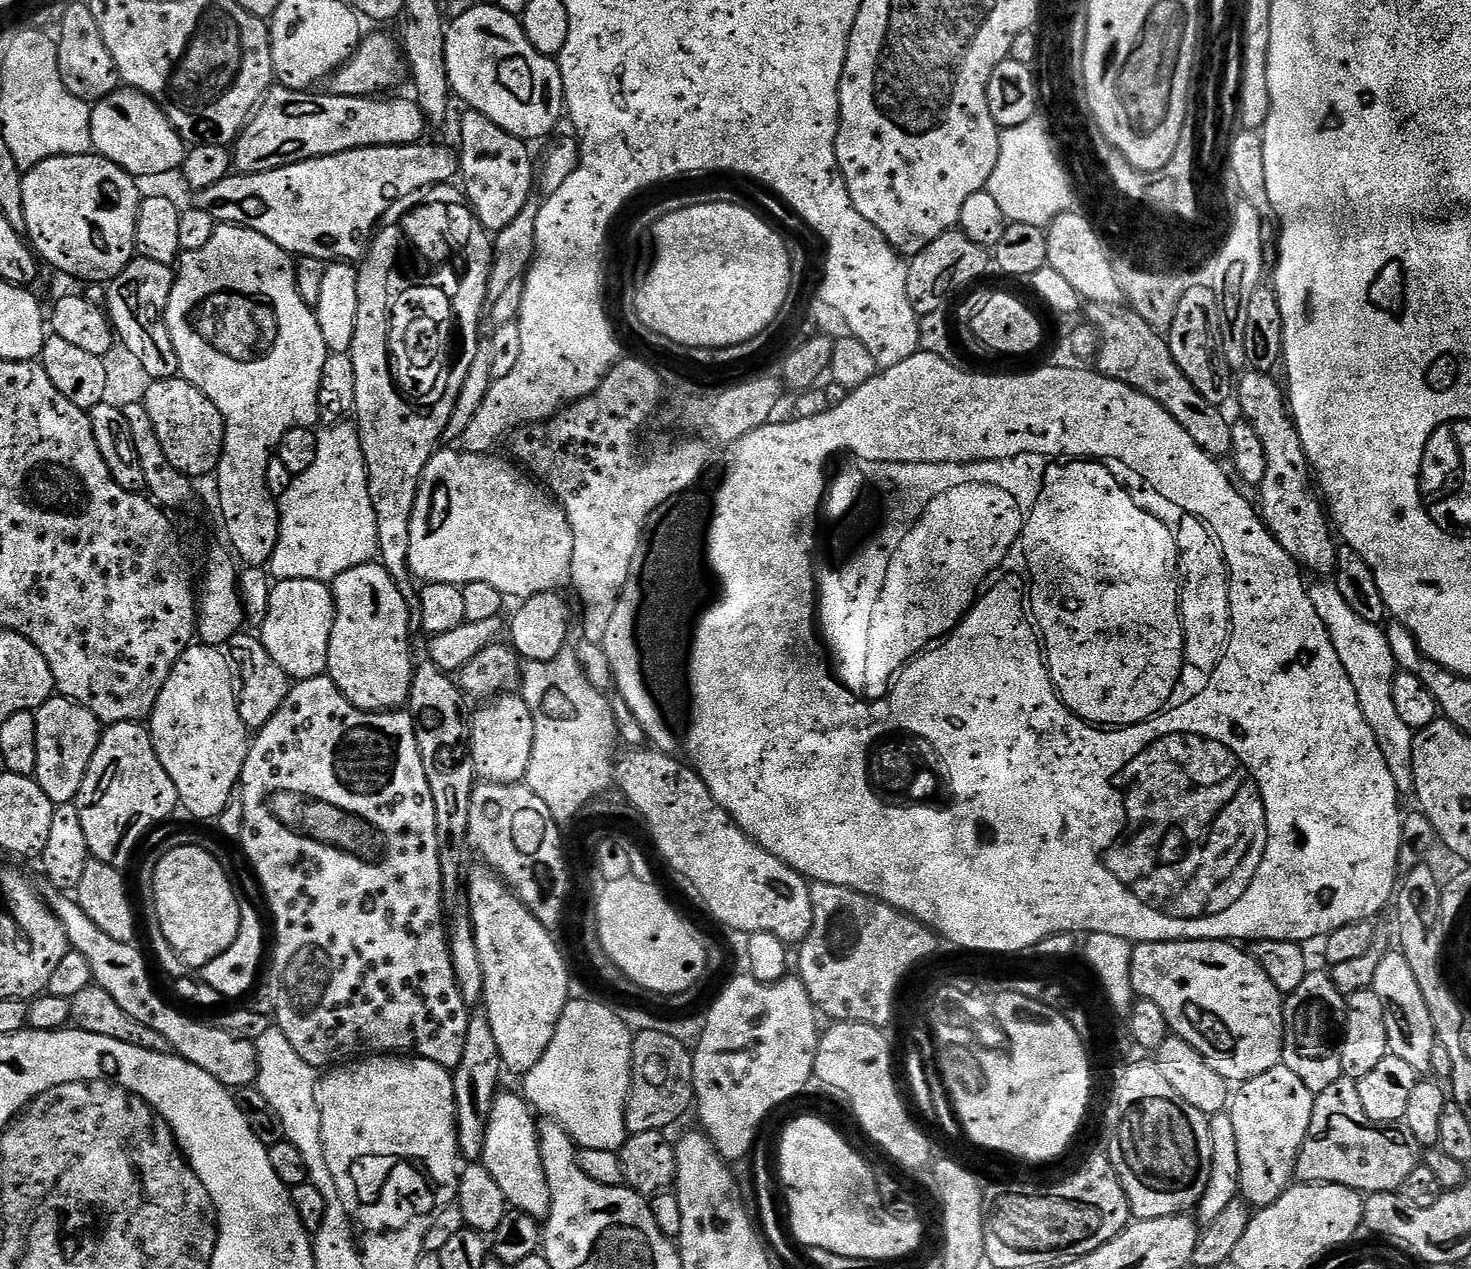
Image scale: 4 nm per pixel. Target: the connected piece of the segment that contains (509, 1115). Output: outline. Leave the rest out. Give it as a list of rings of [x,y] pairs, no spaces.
[[[497,1091],[492,1098],[482,1163],[490,1178],[494,1178],[502,1190],[509,1209],[525,1212],[533,1220],[544,1222],[550,1210],[550,1188],[546,1186],[546,1172],[542,1170],[538,1120],[519,1091],[504,1091]]]

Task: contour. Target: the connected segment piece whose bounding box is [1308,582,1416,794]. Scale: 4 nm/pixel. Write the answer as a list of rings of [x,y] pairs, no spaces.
[[[1316,582],[1308,589],[1308,597],[1314,602],[1314,610],[1318,618],[1322,618],[1322,626],[1330,634],[1330,642],[1334,642],[1334,650],[1338,650],[1338,658],[1350,683],[1354,685],[1354,694],[1358,694],[1358,706],[1362,706],[1362,714],[1366,722],[1370,722],[1370,730],[1374,730],[1374,738],[1378,738],[1378,750],[1382,750],[1382,758],[1386,758],[1386,766],[1390,766],[1390,774],[1394,774],[1396,790],[1401,794],[1411,793],[1412,787],[1412,755],[1414,754],[1414,738],[1416,732],[1402,722],[1398,710],[1394,706],[1394,678],[1398,665],[1390,650],[1387,631],[1374,622],[1366,622],[1354,609],[1346,603],[1346,598],[1338,594],[1335,583]]]

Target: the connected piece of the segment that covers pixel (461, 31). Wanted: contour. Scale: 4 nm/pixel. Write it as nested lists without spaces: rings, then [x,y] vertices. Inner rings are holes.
[[[486,2],[468,8],[446,28],[446,70],[453,93],[468,103],[473,112],[480,112],[511,136],[525,142],[540,140],[556,128],[560,116],[565,115],[564,87],[560,65],[553,57],[542,54],[530,46],[523,23],[506,10],[498,10]]]

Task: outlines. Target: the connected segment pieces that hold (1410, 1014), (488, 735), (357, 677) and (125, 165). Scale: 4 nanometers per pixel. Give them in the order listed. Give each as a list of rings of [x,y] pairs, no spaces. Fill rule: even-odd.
[[[1385,951],[1381,955],[1378,970],[1374,970],[1374,982],[1370,991],[1378,994],[1382,1002],[1382,1010],[1386,1014],[1389,1053],[1402,1058],[1402,1062],[1409,1064],[1418,1074],[1430,1073],[1430,1050],[1434,1050],[1437,1044],[1434,1022],[1430,1022],[1430,1010],[1426,1010],[1422,990],[1401,952]]]
[[[501,694],[485,704],[488,705],[470,716],[470,757],[475,775],[490,783],[521,783],[530,770],[530,754],[534,754],[534,718],[530,706],[526,706],[520,694]]]
[[[379,562],[354,566],[354,570],[346,570],[346,574],[338,574],[338,578],[330,581],[330,587],[336,607],[328,651],[328,672],[332,681],[355,708],[367,712],[403,709],[409,703],[414,669],[414,655],[412,656],[414,640],[408,632],[409,600],[398,594],[398,586],[394,586],[394,578],[390,578],[384,565]]]
[[[121,86],[114,94],[102,98],[98,103],[91,105],[92,121],[92,147],[99,155],[104,156],[110,162],[114,162],[124,172],[129,172],[133,178],[140,176],[164,176],[181,167],[186,151],[185,140],[176,133],[176,128],[166,118],[160,105],[152,97],[144,92],[138,92],[134,88]]]

